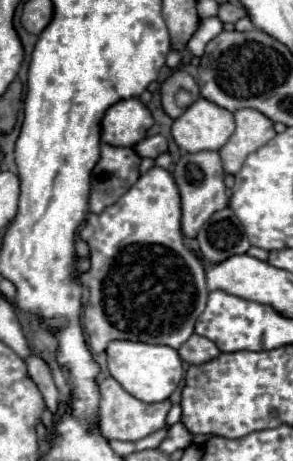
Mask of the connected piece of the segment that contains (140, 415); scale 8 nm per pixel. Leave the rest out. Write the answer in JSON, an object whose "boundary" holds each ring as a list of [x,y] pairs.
{"boundary":[[[106,377],[100,391],[100,431],[106,439],[136,441],[136,423],[166,423],[170,399],[144,403],[126,393],[118,381]]]}

